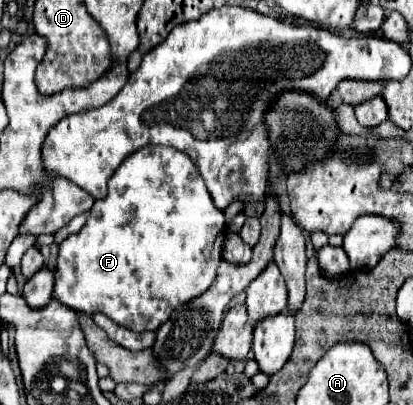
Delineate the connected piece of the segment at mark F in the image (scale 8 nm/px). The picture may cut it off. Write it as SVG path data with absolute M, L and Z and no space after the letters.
M147 145L119 165L109 179L109 195L95 201L85 227L59 245L53 295L75 311L105 313L117 325L141 333L157 331L173 309L189 303L213 285L217 265L221 263L223 239L223 211L213 205L193 161L173 147Z

